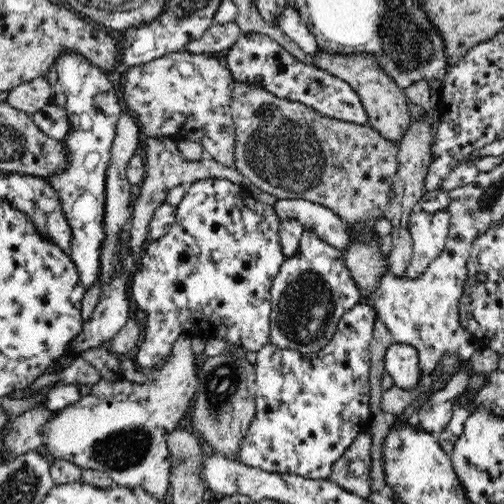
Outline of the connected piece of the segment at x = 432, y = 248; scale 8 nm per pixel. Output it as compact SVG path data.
M442 208L436 212L412 212L407 231L413 240L413 255L406 270L406 277L420 278L428 266L442 254L450 231L450 211Z

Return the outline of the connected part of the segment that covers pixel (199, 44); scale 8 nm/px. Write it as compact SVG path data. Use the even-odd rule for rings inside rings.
M235 21L220 25L213 24L201 40L184 47L184 52L210 55L230 49L241 37L240 26L237 26Z

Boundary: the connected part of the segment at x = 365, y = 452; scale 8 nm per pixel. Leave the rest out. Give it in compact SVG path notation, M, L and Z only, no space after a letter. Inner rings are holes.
M360 432L352 440L350 446L342 452L340 456L332 463L329 479L332 482L344 487L345 490L353 494L360 495L361 498L367 498L371 494L371 436L367 432Z

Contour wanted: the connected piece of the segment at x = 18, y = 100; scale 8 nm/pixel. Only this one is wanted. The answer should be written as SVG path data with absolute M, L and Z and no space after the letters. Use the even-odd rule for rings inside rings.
M38 76L10 91L6 101L10 106L33 115L40 108L54 104L54 91L45 76Z

